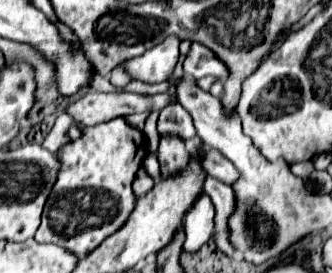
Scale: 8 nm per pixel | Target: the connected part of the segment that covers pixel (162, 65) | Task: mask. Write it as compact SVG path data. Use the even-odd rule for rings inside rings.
M168 37L160 45L152 47L140 57L134 57L126 61L126 69L132 75L132 79L140 79L146 83L160 83L170 77L178 63L178 37Z

